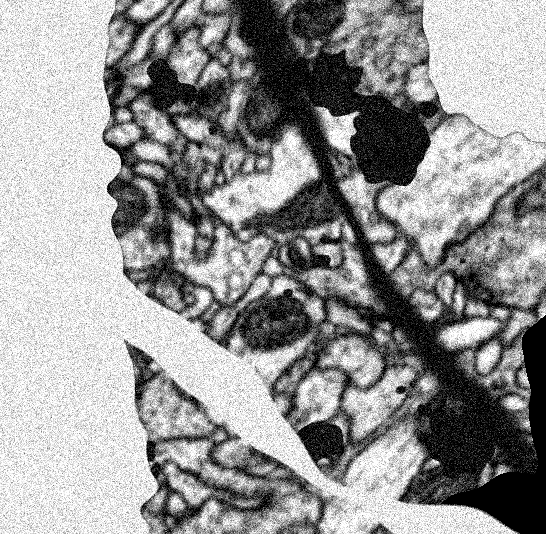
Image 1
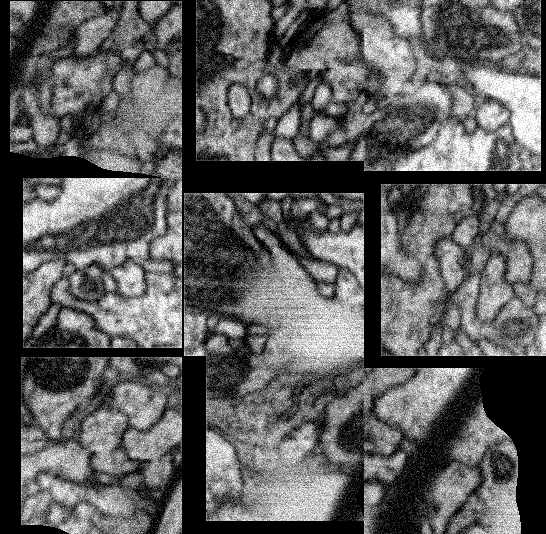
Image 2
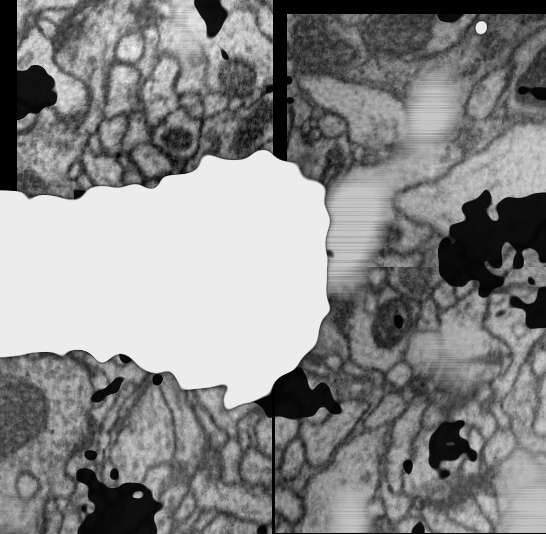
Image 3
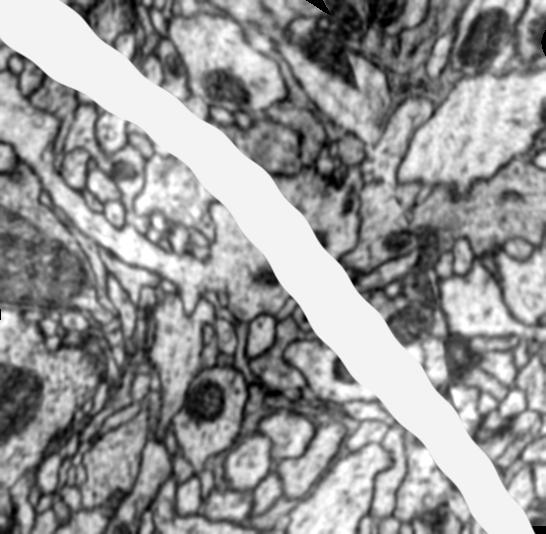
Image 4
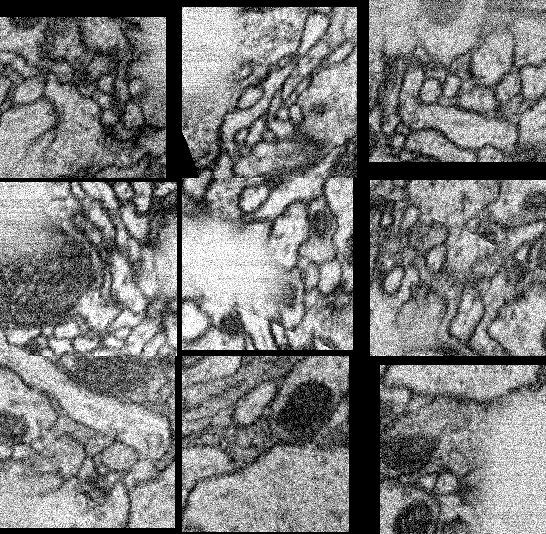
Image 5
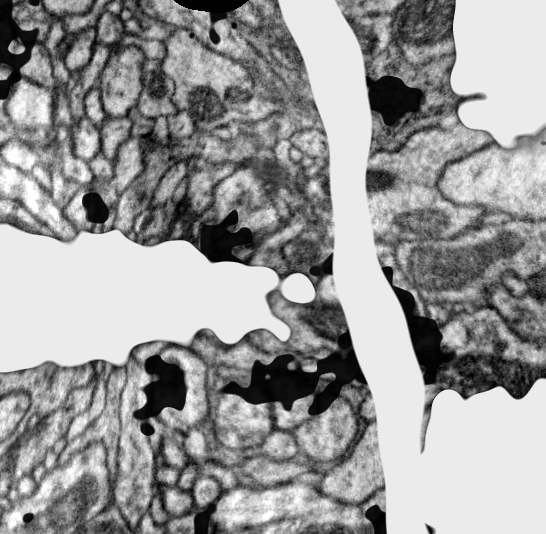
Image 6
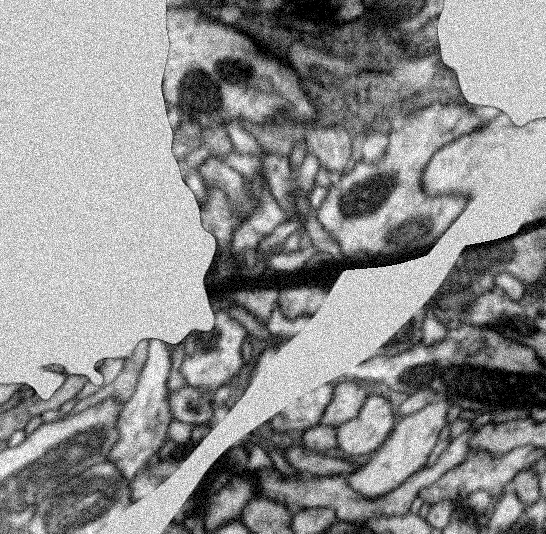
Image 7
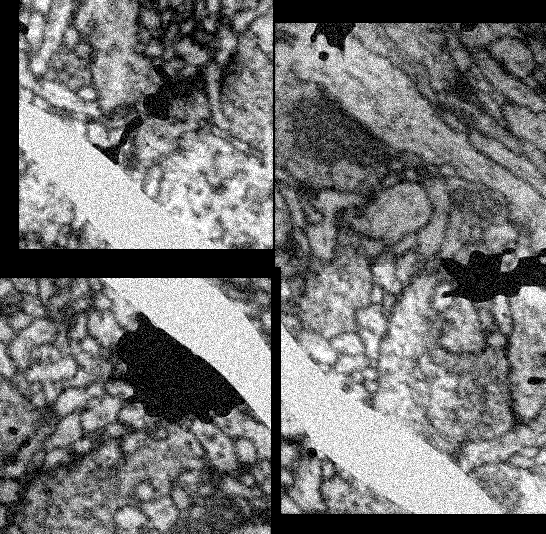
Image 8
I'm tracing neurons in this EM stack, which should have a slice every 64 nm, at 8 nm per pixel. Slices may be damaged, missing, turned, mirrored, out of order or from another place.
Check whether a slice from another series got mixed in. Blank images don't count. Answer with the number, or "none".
8

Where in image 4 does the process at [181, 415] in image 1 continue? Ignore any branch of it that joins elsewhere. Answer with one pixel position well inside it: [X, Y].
[115, 462]

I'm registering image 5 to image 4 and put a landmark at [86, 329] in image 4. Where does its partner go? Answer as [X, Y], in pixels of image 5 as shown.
[83, 335]

